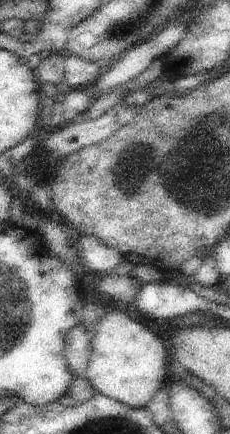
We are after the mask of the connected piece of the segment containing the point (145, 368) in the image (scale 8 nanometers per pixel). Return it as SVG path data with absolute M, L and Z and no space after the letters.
M109 303L97 321L95 333L91 335L91 357L85 369L85 377L99 395L117 399L133 409L141 409L167 383L165 357L169 357L169 353L165 353L167 351L161 339L137 319L131 319L127 307Z

